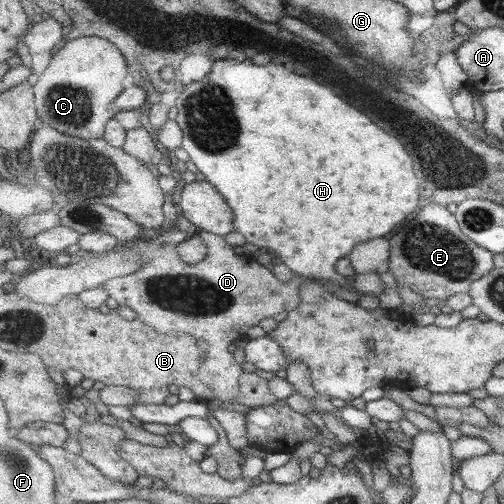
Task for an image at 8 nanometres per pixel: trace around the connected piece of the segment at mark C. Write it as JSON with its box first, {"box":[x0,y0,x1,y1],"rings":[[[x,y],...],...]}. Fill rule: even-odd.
{"box":[34,36,129,139],"rings":[[[78,36],[66,43],[53,57],[50,65],[38,78],[34,86],[36,107],[41,125],[55,128],[65,135],[84,139],[98,139],[106,135],[107,124],[115,113],[110,113],[111,104],[123,93],[123,82],[129,76],[125,56],[109,40],[97,36]]]}

